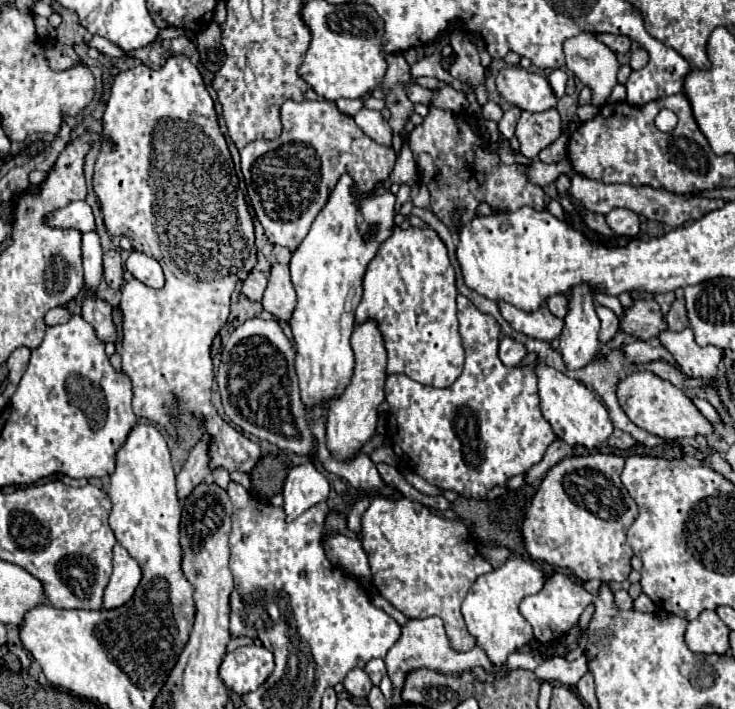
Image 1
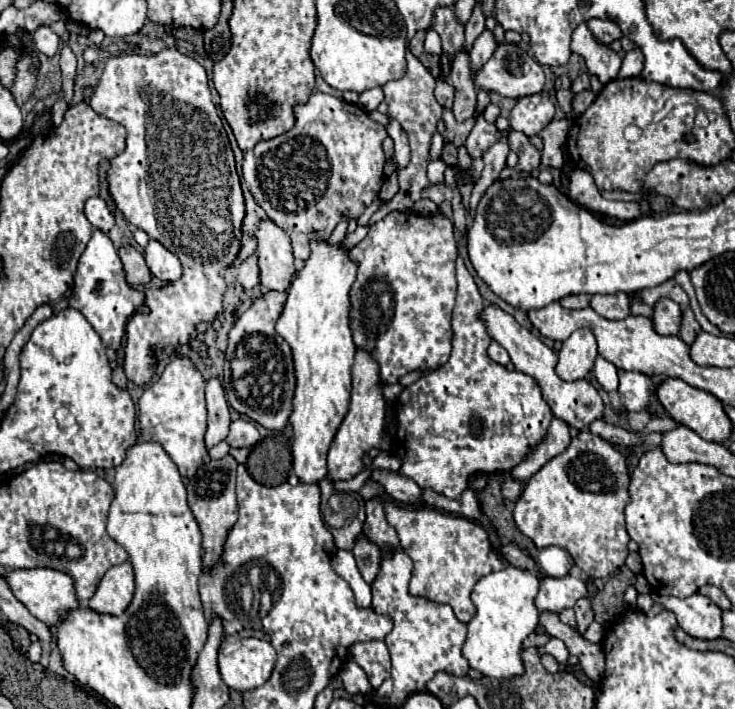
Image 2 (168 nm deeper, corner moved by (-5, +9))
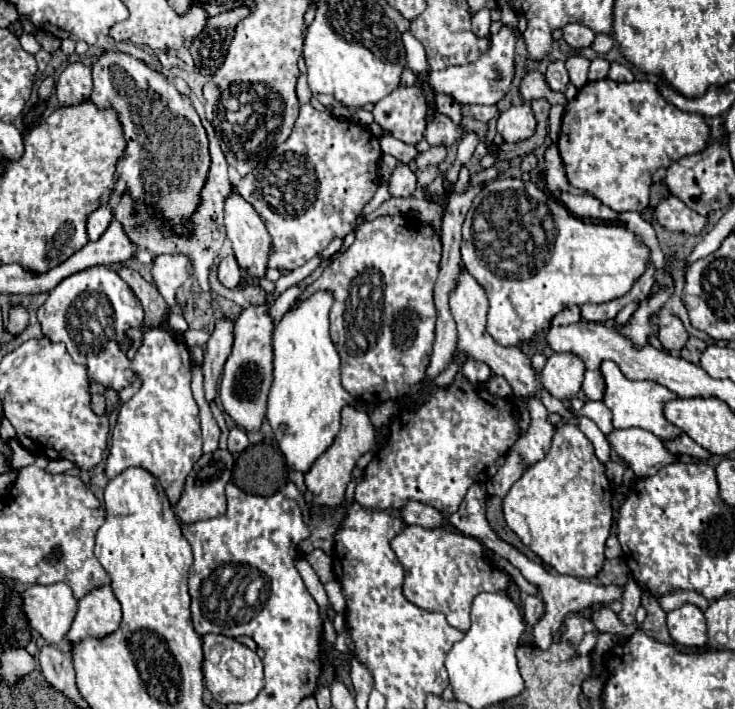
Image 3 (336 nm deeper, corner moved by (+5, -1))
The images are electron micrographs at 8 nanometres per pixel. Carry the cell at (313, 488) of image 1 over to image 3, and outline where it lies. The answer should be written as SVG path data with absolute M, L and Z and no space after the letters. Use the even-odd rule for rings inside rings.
M316 292L284 314L274 328L274 382L266 418L292 470L308 472L312 462L330 448L340 430L340 412L352 396L340 384L340 356L328 334L332 294Z

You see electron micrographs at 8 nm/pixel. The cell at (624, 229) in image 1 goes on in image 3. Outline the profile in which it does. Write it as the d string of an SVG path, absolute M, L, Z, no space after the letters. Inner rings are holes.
M558 194L558 200L572 210L572 214L580 218L598 218L598 220L616 220L618 214L604 206L594 196L574 196L574 194Z

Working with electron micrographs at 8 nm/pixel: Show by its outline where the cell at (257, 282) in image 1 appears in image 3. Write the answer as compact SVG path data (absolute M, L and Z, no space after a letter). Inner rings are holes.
M234 254L222 258L222 262L218 264L218 280L226 286L226 288L236 288L240 282L240 266L234 258Z

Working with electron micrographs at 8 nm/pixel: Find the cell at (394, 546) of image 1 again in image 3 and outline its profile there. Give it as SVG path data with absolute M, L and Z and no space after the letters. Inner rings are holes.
M406 526L394 540L392 550L404 566L404 596L432 612L442 612L450 626L466 632L470 628L470 606L474 596L482 592L506 592L512 578L506 572L494 572L486 560L482 544L458 534L456 530L426 530L422 526Z

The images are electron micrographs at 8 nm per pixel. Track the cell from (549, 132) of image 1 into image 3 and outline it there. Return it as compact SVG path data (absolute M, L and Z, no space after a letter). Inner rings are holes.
M528 104L510 106L508 110L500 112L496 120L496 130L504 136L506 142L520 142L534 134L536 118Z

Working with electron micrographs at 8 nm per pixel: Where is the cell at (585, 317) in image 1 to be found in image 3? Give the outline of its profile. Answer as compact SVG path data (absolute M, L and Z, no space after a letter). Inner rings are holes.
M552 354L540 372L540 384L558 400L576 398L584 380L584 364L574 354Z

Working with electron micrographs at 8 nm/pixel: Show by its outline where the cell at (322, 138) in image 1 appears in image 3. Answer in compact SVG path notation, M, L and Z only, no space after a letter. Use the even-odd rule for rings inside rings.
M302 104L290 138L238 184L242 198L254 206L272 236L268 268L294 270L334 238L350 234L358 214L380 186L380 156L378 138L370 128Z

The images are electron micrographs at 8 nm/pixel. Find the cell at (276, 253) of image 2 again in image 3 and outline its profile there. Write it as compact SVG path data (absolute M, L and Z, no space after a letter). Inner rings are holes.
M232 188L230 196L224 200L224 226L226 226L226 234L228 234L228 240L232 242L232 248L234 248L234 254L236 254L240 268L246 268L254 278L264 278L272 238L270 238L262 218L256 214L254 206L250 202L246 202L236 192L236 188Z

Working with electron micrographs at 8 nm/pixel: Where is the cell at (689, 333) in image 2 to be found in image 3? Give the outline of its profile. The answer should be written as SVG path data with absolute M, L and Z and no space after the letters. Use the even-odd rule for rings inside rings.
M690 338L688 342L686 342L686 346L684 346L684 350L680 352L680 356L684 358L684 360L688 360L688 362L692 362L692 364L700 364L700 356L702 356L702 352L706 350L706 342L702 342L702 340L698 340L698 338Z

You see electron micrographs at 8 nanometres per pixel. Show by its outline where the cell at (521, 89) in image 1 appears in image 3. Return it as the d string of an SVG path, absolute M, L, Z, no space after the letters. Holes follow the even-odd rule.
M502 26L496 36L490 36L490 50L482 54L476 62L464 66L450 66L440 72L428 72L426 82L434 92L452 96L458 104L498 104L498 100L508 94L510 82L514 78L514 44L516 34L510 26Z

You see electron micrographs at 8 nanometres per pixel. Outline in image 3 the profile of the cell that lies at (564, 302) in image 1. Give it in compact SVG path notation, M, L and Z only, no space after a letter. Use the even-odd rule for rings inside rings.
M572 306L562 310L560 314L556 314L556 318L552 320L552 326L568 326L568 324L576 324L580 322L580 306Z

